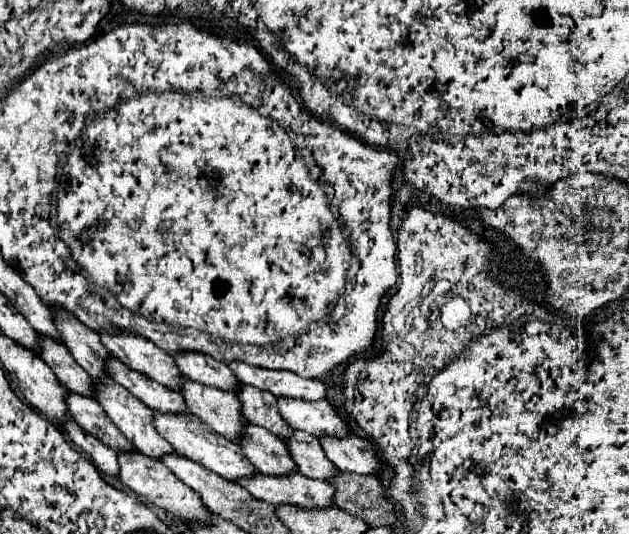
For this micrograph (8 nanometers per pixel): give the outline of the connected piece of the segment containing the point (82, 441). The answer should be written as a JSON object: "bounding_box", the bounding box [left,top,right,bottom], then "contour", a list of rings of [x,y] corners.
{"bounding_box":[64,420,120,478],"contour":[[[72,420],[66,422],[64,432],[74,442],[74,446],[78,446],[84,454],[88,454],[92,458],[92,464],[102,474],[118,478],[120,466],[118,466],[118,454],[114,454],[114,450],[106,450],[106,446],[102,446],[102,442],[98,442],[96,438],[90,438],[90,434],[86,434],[82,428],[78,428],[78,424]]]}

